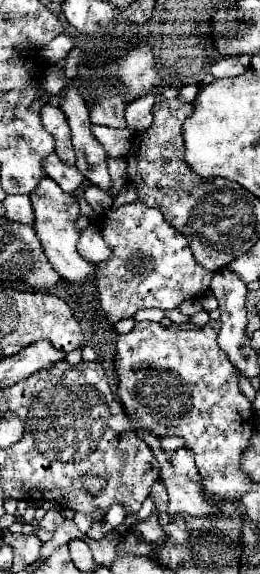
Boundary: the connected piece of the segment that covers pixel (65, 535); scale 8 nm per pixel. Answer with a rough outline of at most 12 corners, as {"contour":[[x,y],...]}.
{"contour":[[64,521],[54,537],[42,545],[40,557],[50,557],[56,547],[70,539],[80,539],[82,533],[74,521]]}

